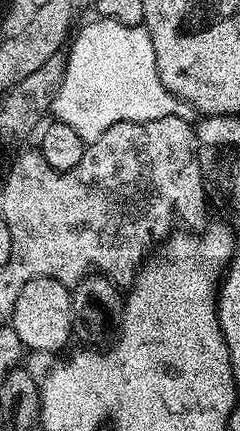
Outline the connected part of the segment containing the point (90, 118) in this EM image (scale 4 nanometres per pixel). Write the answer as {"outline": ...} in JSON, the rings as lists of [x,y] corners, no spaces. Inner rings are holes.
{"outline":[[[100,17],[94,20],[72,36],[71,43],[77,48],[67,55],[65,69],[68,73],[53,98],[52,118],[63,125],[71,125],[87,145],[120,122],[159,121],[172,115],[192,120],[193,108],[165,88],[157,68],[155,45],[144,24],[120,25]]]}

